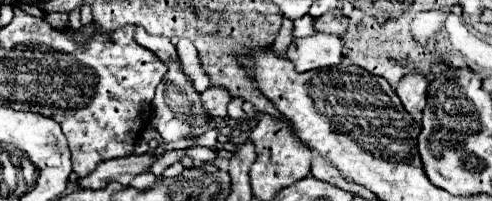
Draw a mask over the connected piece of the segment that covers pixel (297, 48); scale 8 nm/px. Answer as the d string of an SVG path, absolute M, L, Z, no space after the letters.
M318 32L308 38L292 40L286 58L290 58L298 72L338 66L342 60L342 38Z

